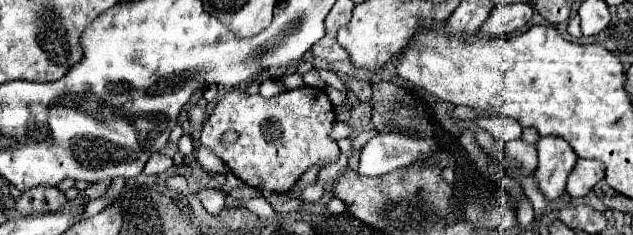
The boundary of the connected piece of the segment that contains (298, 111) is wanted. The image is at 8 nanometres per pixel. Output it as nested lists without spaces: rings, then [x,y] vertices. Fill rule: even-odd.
[[[303,86],[273,98],[233,88],[227,90],[213,108],[213,114],[201,130],[201,142],[211,148],[241,182],[259,190],[287,192],[307,168],[315,164],[327,166],[339,158],[339,146],[329,138],[333,122],[333,104],[321,88]],[[227,132],[235,132],[235,140],[223,140]]]

